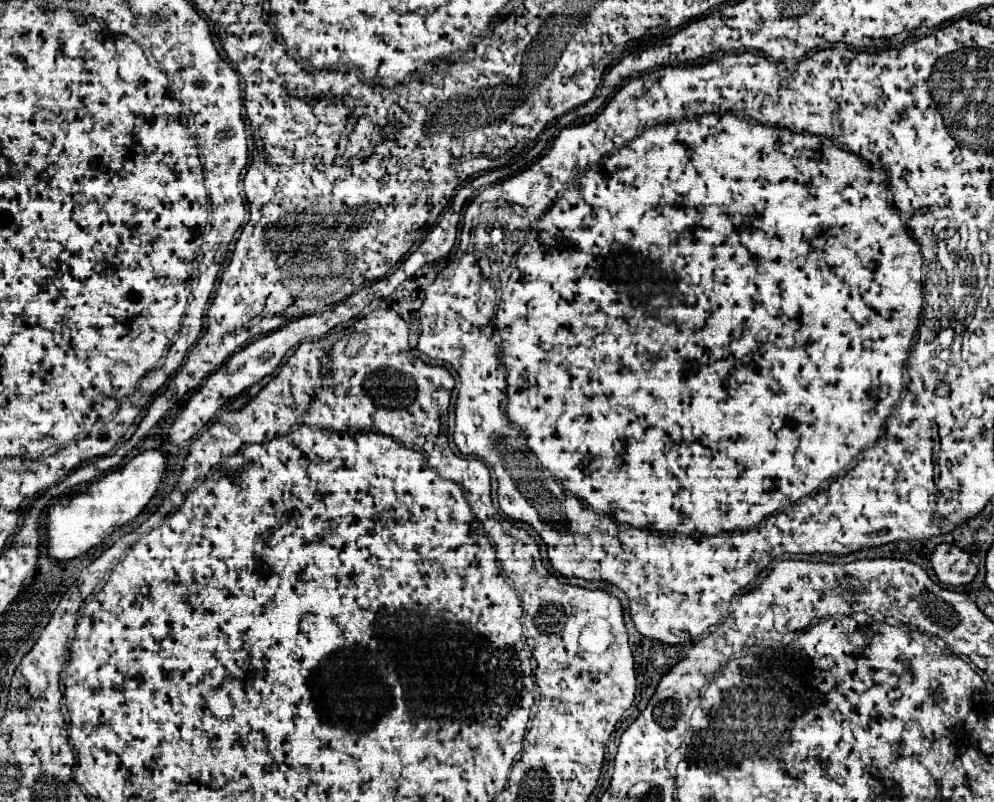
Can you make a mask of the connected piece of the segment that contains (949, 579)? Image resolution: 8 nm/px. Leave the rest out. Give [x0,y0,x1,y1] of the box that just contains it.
[931,543,977,587]

